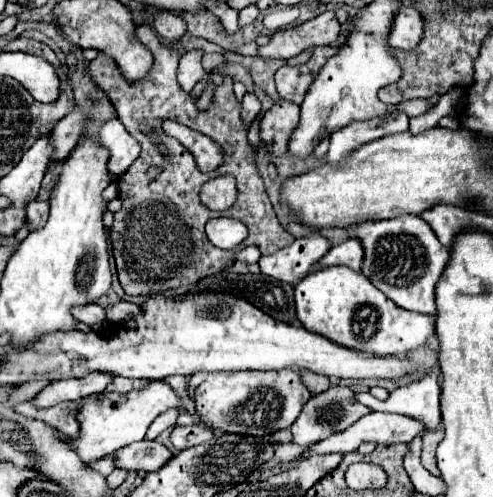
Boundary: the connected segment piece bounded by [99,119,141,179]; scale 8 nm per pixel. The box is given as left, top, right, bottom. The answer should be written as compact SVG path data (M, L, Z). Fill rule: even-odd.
M109 119L99 129L99 143L109 151L107 169L117 179L119 173L123 173L139 155L141 147L139 143L125 131L123 123L119 119Z

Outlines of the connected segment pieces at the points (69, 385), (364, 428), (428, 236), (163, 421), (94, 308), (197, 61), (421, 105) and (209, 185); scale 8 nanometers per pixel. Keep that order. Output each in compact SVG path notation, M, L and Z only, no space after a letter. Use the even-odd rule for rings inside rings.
M95 371L95 373L79 377L79 379L51 381L43 391L39 391L35 405L37 407L53 407L63 401L85 399L89 395L97 395L99 391L105 391L105 387L111 381L113 381L113 375L107 375L103 371Z
M369 413L363 419L359 419L353 427L349 427L347 431L341 431L339 435L331 435L325 441L319 441L315 445L311 445L309 449L305 449L299 459L303 457L311 457L311 455L321 455L321 453L351 453L355 451L361 443L375 443L375 445L393 445L393 443L409 443L415 435L423 433L423 425L417 419L405 417L405 415L395 415L395 413Z
M401 215L399 219L363 223L353 227L353 231L365 247L361 273L399 307L435 315L435 287L449 263L449 251L439 243L429 223L415 215Z
M172 408L159 415L149 426L145 439L155 440L165 429L175 426L179 415L177 408Z
M83 305L81 309L77 307L75 313L77 313L77 319L87 325L97 325L105 321L105 309L99 305Z
M191 49L187 51L181 61L179 61L179 71L177 71L177 79L179 79L179 85L185 89L185 91L191 91L201 79L205 79L209 75L203 65L201 65L201 57L203 57L203 51L201 49Z
M415 99L415 101L409 101L409 103L401 103L399 109L403 109L409 117L417 117L417 115L423 115L431 109L433 105L429 103L429 99Z
M221 175L211 181L207 181L201 187L201 201L213 209L213 211L225 211L235 203L235 177L233 175Z

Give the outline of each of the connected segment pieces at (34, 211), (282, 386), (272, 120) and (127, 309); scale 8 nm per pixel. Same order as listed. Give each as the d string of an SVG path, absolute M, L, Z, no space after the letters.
M35 199L33 203L27 203L27 217L29 217L31 229L43 227L43 223L47 221L47 215L49 215L49 199L45 201Z
M291 369L283 371L221 371L221 373L195 373L189 379L189 395L195 401L199 415L213 429L239 435L271 435L287 429L297 419L303 403L311 391Z
M277 99L269 111L265 111L261 119L261 139L273 149L275 155L287 151L287 143L291 133L299 123L299 105Z
M121 301L121 303L117 303L117 305L113 305L113 307L107 309L107 321L109 323L121 323L123 319L135 317L139 311L141 311L139 305L129 303L129 301Z

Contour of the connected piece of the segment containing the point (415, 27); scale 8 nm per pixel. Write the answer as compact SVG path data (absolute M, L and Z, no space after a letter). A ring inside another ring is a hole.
M405 7L395 13L387 43L395 49L413 49L423 37L423 19L417 9Z

